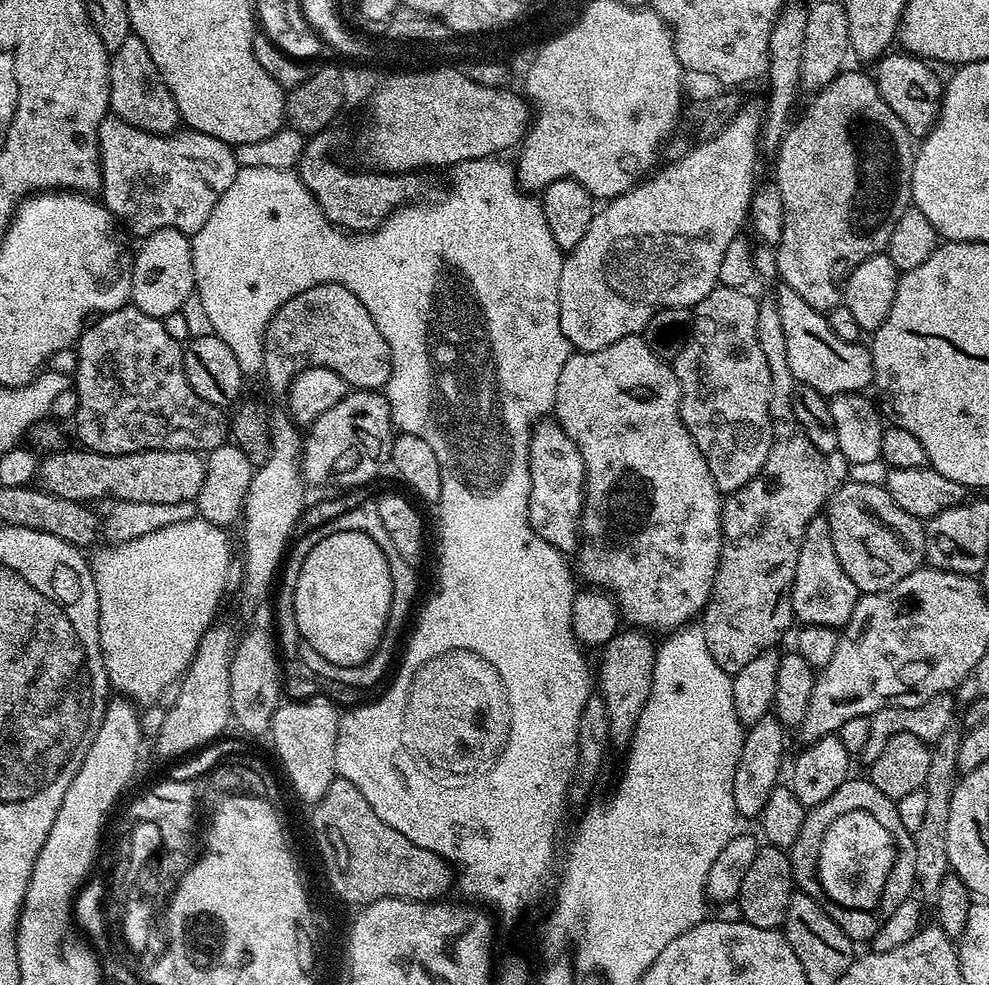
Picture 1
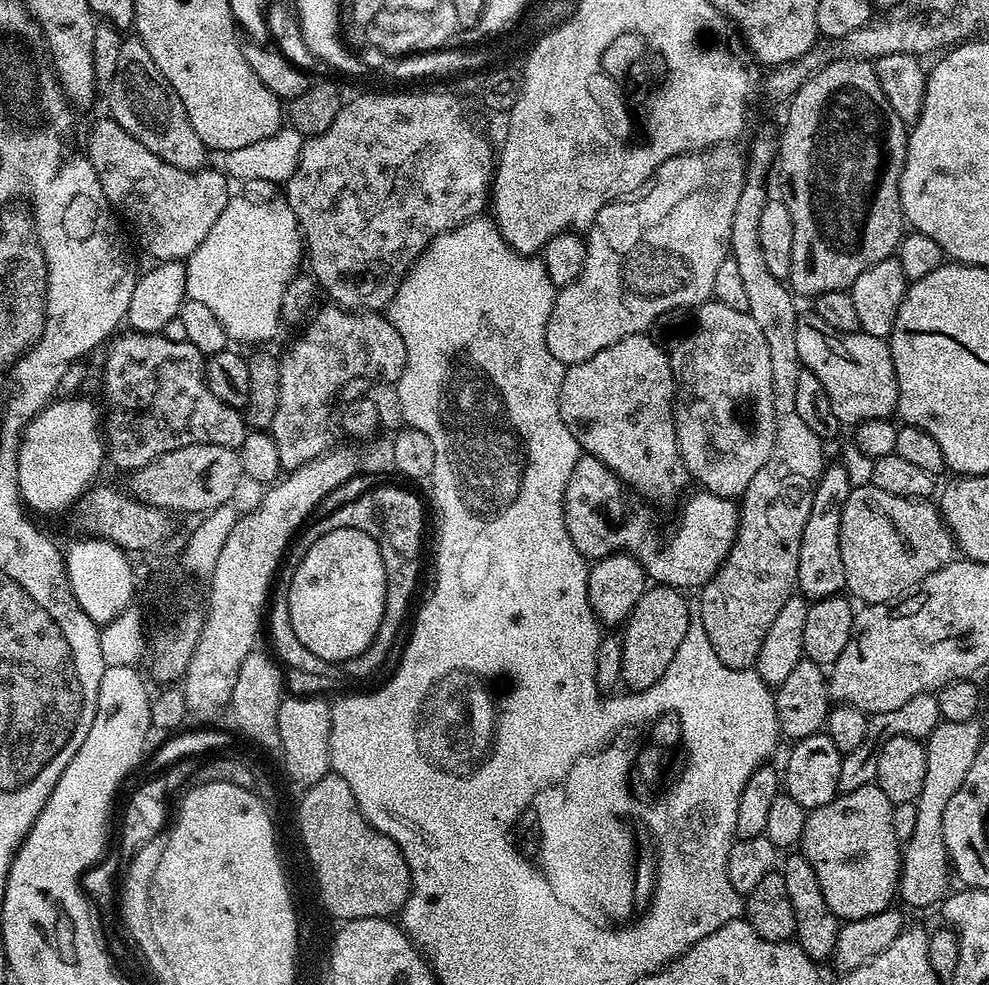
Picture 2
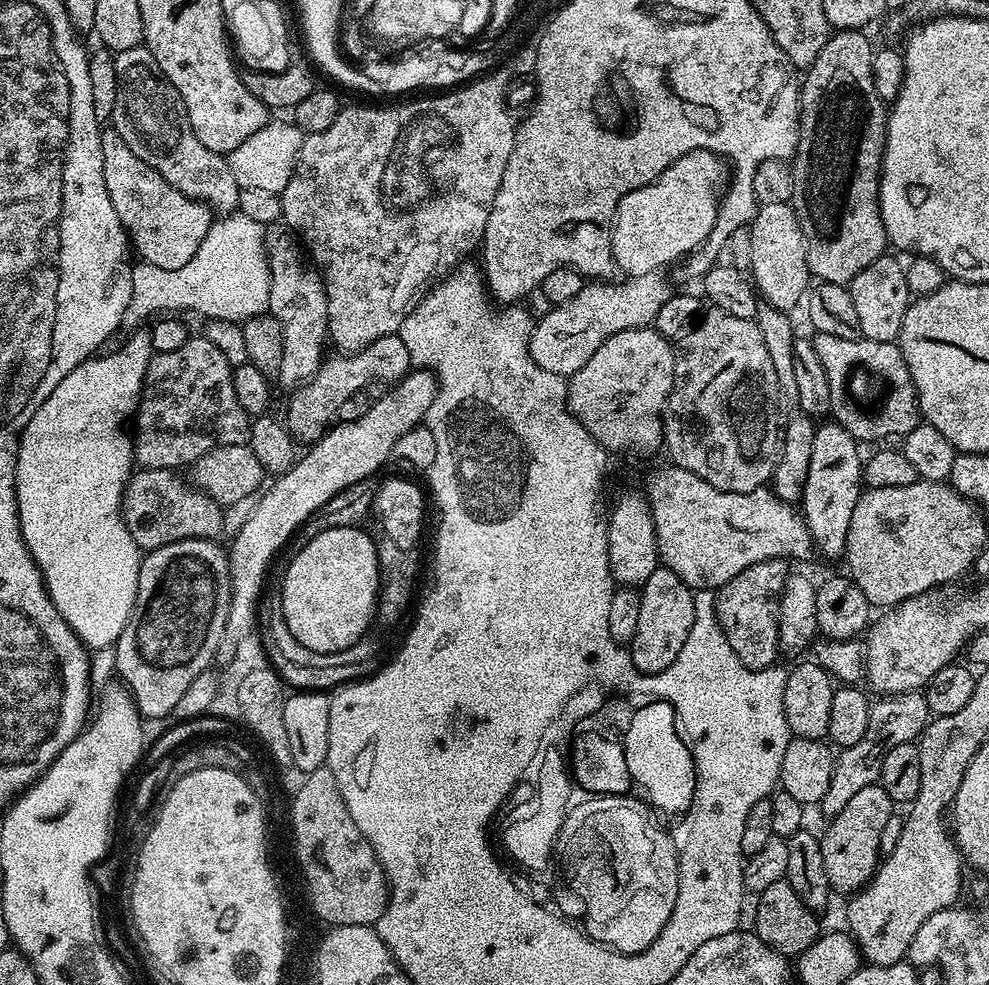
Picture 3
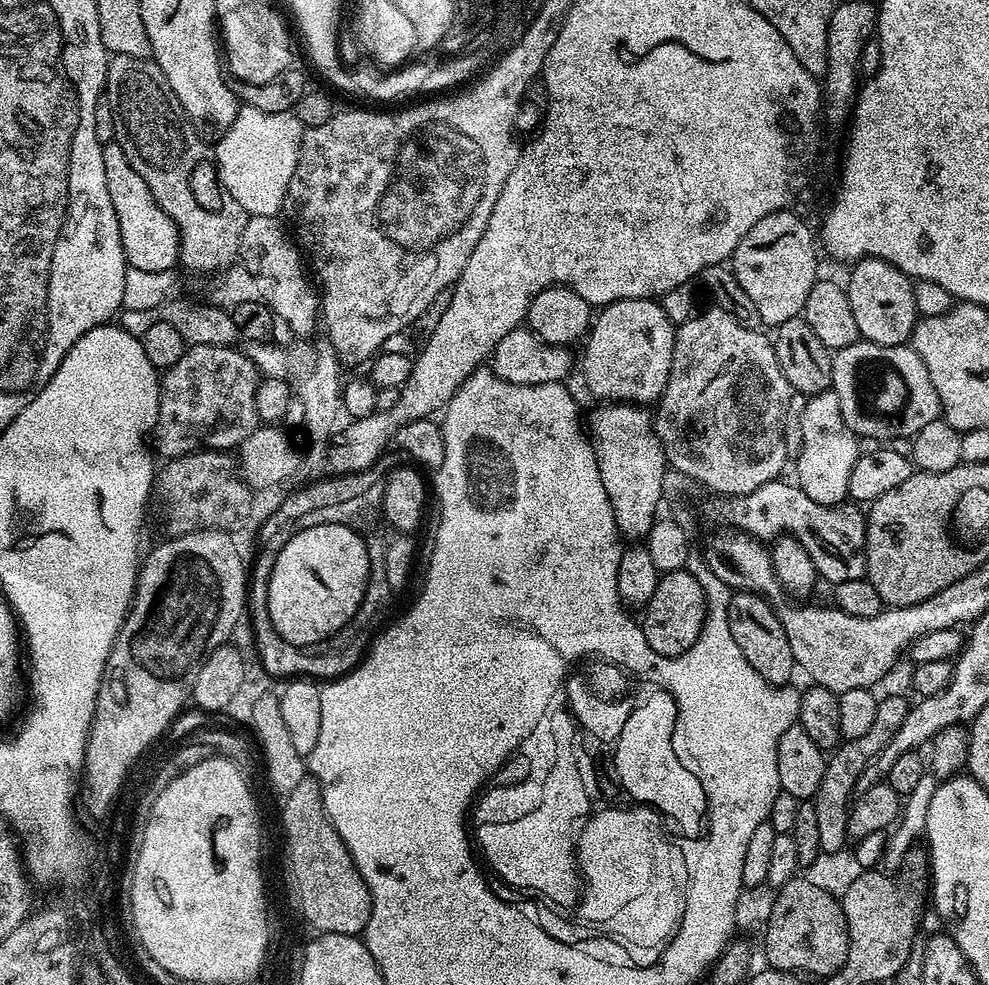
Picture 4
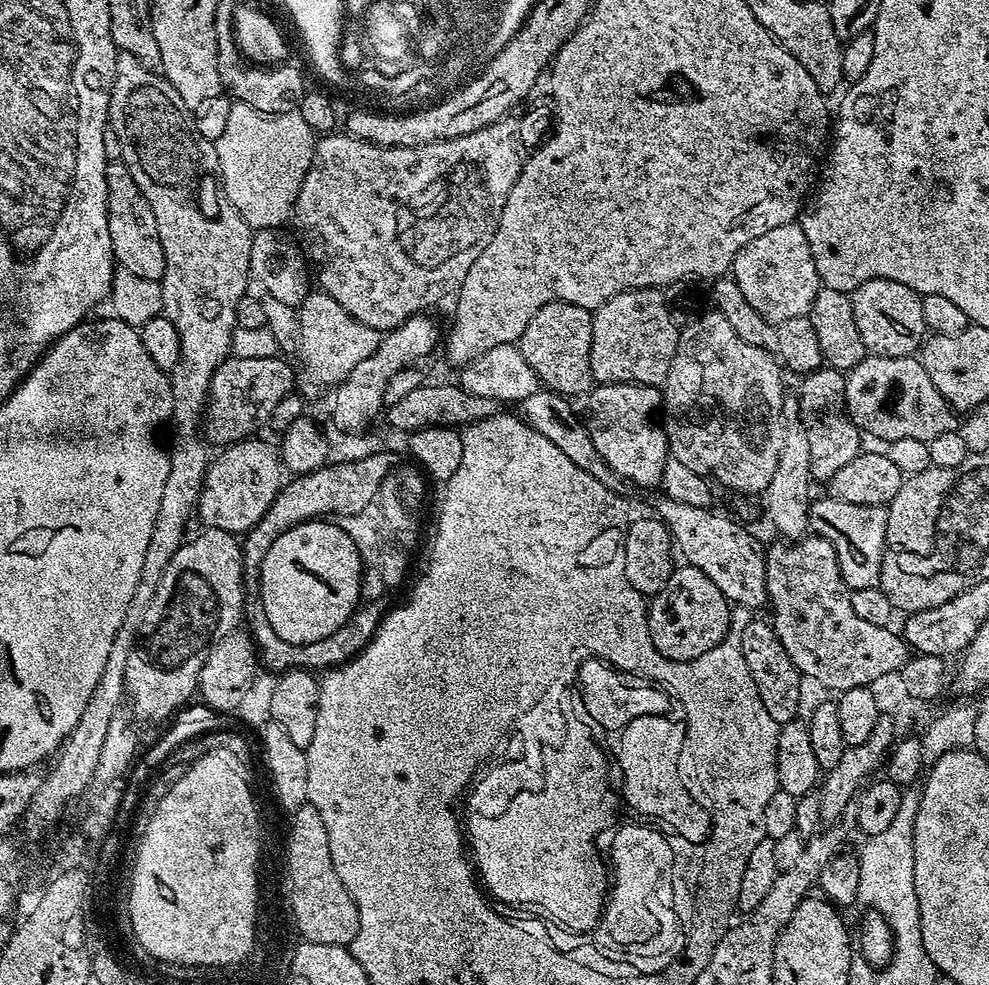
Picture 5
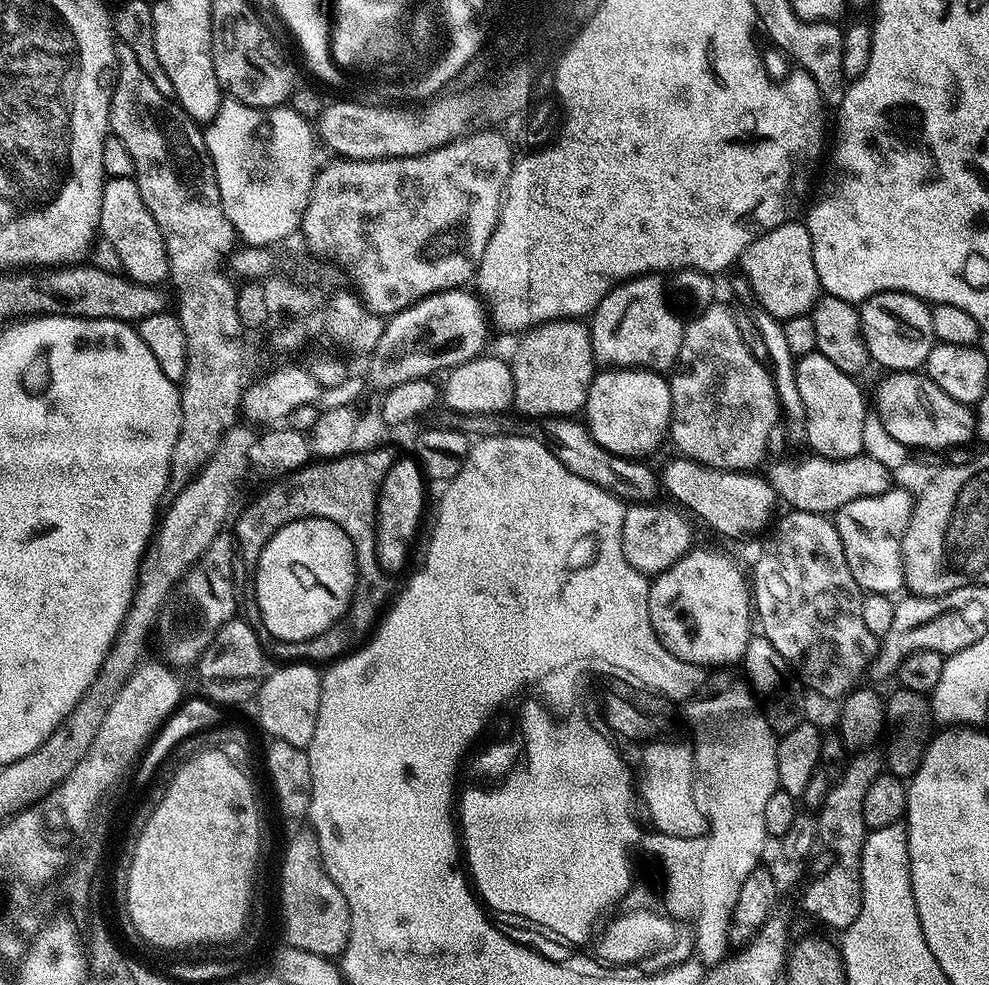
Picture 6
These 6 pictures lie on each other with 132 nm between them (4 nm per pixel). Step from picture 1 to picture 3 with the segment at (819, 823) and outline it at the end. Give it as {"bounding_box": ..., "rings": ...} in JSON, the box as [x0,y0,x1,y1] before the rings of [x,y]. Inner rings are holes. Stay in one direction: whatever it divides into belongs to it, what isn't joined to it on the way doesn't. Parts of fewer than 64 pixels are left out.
{"bounding_box":[819,783,894,894],"rings":[[[879,783],[866,786],[850,798],[850,803],[837,816],[827,821],[828,829],[819,837],[822,860],[831,887],[837,893],[855,894],[871,882],[882,860],[880,843],[885,843],[886,822],[894,814],[894,805],[886,790]]]}

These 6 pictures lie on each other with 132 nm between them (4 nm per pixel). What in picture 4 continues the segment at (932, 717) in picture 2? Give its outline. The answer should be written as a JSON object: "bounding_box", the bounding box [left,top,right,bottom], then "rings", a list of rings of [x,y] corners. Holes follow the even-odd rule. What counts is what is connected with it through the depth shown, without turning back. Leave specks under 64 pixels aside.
{"bounding_box":[814,696,909,853],"rings":[[[900,696],[883,697],[878,706],[878,715],[874,717],[869,732],[862,734],[862,738],[844,740],[827,757],[822,782],[814,797],[818,818],[818,833],[821,838],[821,853],[845,850],[846,843],[844,843],[844,840],[849,839],[848,813],[854,803],[858,774],[862,774],[862,770],[872,761],[874,754],[878,754],[878,750],[882,750],[882,746],[886,746],[886,742],[890,742],[890,738],[894,738],[894,734],[906,718],[909,707],[909,701],[904,701]]]}

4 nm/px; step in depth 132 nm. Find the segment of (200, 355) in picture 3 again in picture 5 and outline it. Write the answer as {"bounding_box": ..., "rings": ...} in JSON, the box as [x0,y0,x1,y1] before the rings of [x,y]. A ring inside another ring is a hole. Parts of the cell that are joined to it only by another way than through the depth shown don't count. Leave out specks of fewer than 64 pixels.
{"bounding_box":[202,355,294,446],"rings":[[[229,355],[228,359],[218,366],[218,370],[214,370],[214,378],[210,382],[210,390],[208,391],[206,415],[202,420],[207,439],[213,445],[227,446],[236,443],[237,440],[247,440],[253,434],[259,433],[256,431],[260,427],[264,428],[269,423],[278,402],[282,402],[294,388],[294,368],[293,365],[291,368],[286,361],[288,360],[279,355],[266,358],[238,358]]]}

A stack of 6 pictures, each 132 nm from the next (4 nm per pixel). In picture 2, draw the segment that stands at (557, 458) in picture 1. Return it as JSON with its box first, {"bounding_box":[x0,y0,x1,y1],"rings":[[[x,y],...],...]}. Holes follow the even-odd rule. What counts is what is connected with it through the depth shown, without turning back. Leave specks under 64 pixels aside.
{"bounding_box":[564,454,740,590],"rings":[[[582,454],[578,458],[574,470],[570,470],[570,482],[566,482],[566,494],[564,495],[566,530],[578,554],[582,554],[589,562],[595,562],[627,549],[643,566],[645,577],[656,584],[666,584],[670,588],[681,590],[689,590],[688,588],[699,590],[706,582],[710,582],[710,578],[714,578],[714,574],[730,554],[733,542],[736,541],[736,531],[740,525],[740,509],[737,501],[732,498],[715,496],[712,492],[696,490],[696,493],[681,506],[680,517],[676,520],[676,529],[669,534],[668,541],[660,548],[660,532],[656,529],[656,520],[652,517],[651,510],[636,504],[628,512],[627,495],[629,496],[626,485],[606,465],[598,462],[598,458],[587,454]]]}

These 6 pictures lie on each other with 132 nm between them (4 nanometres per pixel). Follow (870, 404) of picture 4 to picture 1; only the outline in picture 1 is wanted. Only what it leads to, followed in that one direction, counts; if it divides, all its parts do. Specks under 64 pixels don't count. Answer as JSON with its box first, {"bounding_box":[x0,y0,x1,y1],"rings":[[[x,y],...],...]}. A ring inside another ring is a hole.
{"bounding_box":[774,286,872,397],"rings":[[[780,286],[774,293],[774,299],[782,314],[782,330],[786,333],[786,362],[790,366],[790,374],[794,374],[797,384],[814,386],[826,397],[845,395],[847,392],[863,393],[872,384],[872,353],[863,343],[842,342],[834,330],[830,330],[827,315],[814,310],[794,290]]]}

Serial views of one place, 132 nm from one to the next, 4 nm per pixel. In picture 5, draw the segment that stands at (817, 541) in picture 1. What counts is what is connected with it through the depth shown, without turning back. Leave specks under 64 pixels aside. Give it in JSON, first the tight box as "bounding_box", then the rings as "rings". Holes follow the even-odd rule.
{"bounding_box":[799,366,861,482],"rings":[[[827,366],[819,368],[799,381],[800,413],[804,418],[816,416],[807,421],[810,442],[810,470],[811,479],[818,482],[827,482],[842,470],[842,466],[852,461],[860,451],[859,436],[861,431],[845,415],[844,407],[844,381],[846,379],[843,371]]]}

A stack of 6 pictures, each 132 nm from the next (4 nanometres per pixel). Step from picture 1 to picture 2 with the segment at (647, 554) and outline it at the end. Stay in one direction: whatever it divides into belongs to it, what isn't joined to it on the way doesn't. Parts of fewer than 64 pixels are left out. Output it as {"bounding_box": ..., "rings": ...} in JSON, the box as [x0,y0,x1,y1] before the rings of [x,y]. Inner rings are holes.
{"bounding_box":[560,334,686,500],"rings":[[[648,334],[627,336],[614,342],[614,346],[598,350],[586,362],[567,365],[560,387],[560,413],[581,449],[598,458],[633,493],[648,495],[652,500],[672,500],[684,488],[686,469],[676,437],[676,382],[672,378],[672,362],[669,353],[655,343],[659,344]]]}

